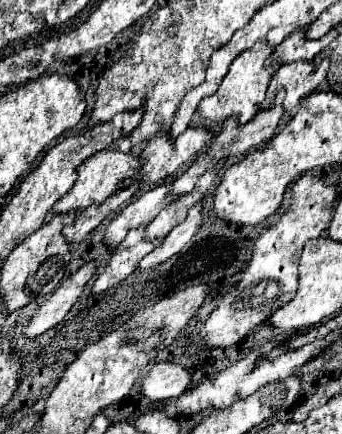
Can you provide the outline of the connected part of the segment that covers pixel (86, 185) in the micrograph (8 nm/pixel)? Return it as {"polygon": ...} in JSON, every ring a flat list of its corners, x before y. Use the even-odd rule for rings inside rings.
{"polygon":[[104,149,100,153,94,153,92,157,88,157,82,165,80,165,80,177,74,183,74,187,52,207,52,215,58,213,66,213,66,211,84,211,90,205,100,205,112,191,116,191,118,183,134,177,140,169,140,159,132,157,130,153,122,153,120,149]]}

